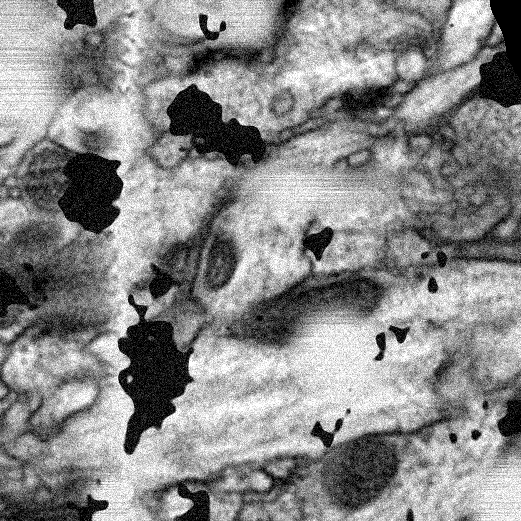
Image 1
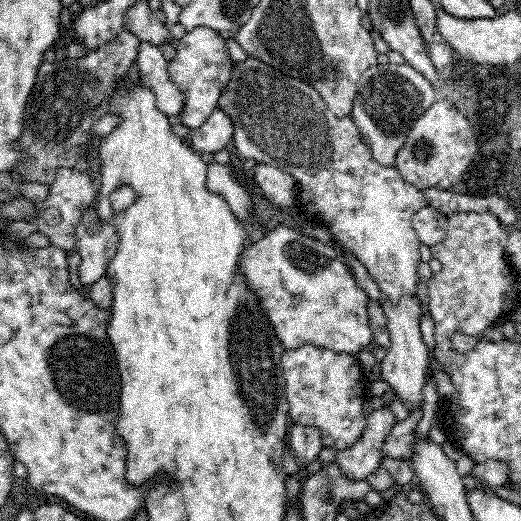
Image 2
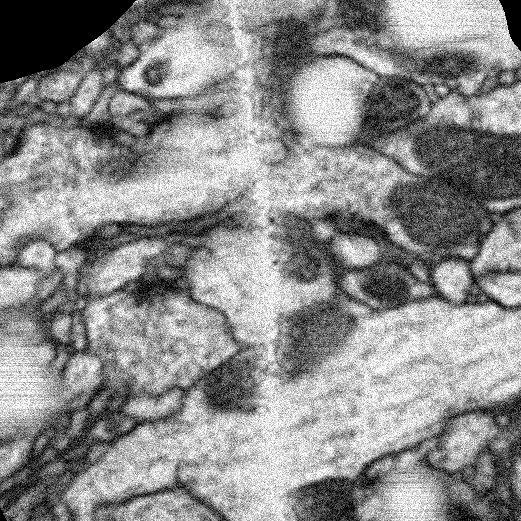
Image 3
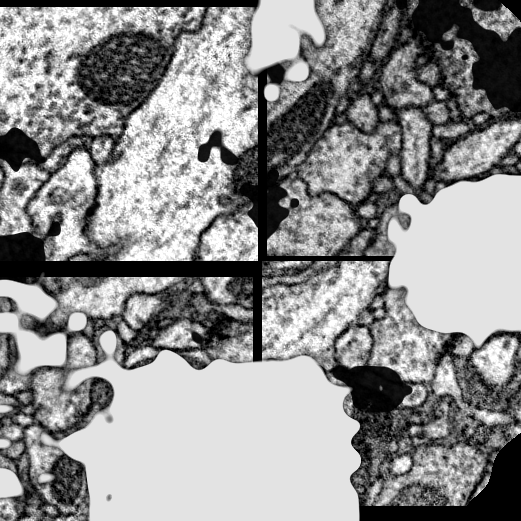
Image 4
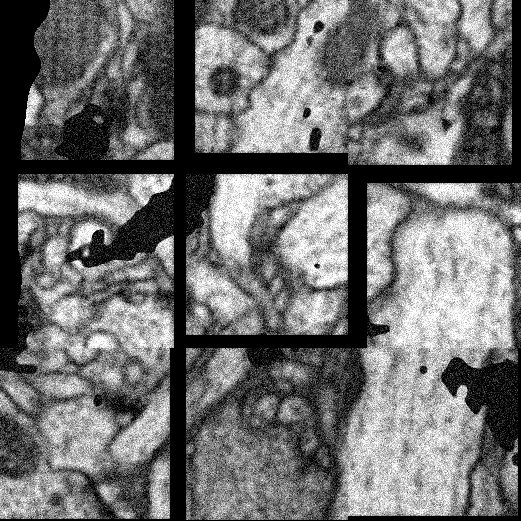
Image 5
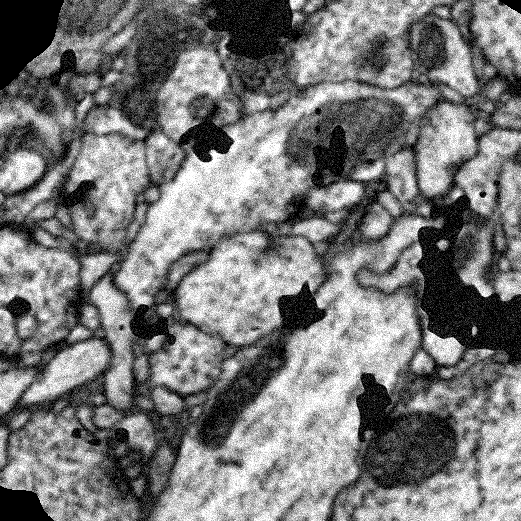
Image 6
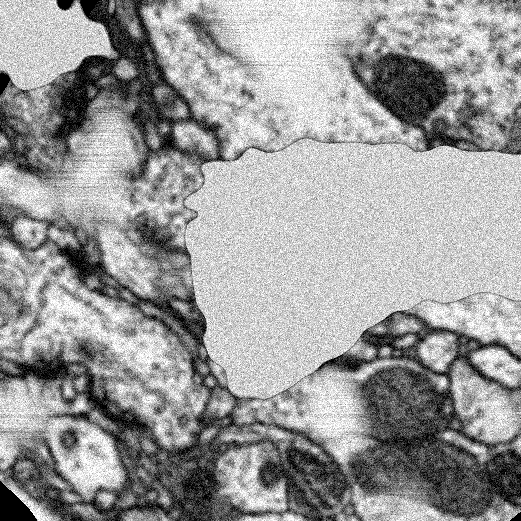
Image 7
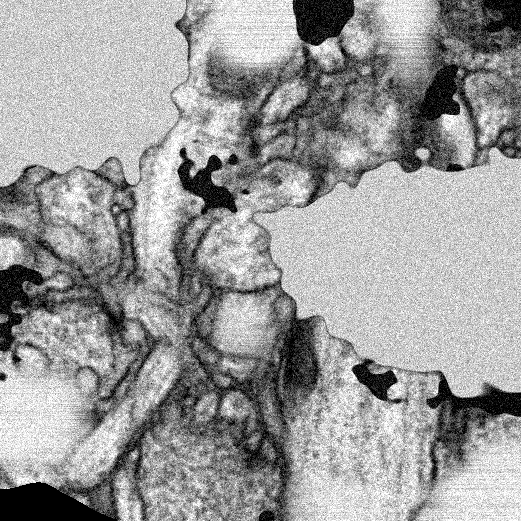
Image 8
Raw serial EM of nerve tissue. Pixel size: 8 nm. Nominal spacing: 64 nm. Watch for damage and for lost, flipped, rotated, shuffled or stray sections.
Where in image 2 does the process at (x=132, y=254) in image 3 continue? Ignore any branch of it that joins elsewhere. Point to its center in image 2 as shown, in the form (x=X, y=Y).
(x=277, y=120)

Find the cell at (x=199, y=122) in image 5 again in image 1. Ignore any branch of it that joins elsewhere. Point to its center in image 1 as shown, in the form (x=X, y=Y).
(x=171, y=150)

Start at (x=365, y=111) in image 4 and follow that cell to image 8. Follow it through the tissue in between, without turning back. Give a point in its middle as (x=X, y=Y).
(x=240, y=368)

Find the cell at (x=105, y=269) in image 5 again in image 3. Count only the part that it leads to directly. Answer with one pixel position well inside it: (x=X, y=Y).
(x=180, y=62)

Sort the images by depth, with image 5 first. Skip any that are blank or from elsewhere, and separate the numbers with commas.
5, 8, 6, 4, 2, 1, 7, 3

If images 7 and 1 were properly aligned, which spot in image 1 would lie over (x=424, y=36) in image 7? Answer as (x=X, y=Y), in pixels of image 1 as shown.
(x=395, y=509)

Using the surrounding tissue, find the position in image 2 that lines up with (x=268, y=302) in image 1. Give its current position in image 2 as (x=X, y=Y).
(x=264, y=303)

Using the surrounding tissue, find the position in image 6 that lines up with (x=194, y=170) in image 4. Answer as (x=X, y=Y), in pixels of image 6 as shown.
(x=330, y=353)

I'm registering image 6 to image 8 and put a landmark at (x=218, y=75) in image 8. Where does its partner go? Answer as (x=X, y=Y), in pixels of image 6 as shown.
(x=298, y=138)

